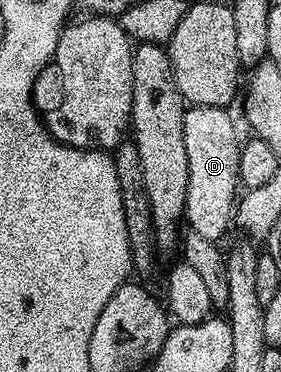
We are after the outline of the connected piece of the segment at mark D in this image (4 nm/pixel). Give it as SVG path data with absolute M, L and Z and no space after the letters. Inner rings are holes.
M197 105L188 108L183 115L183 130L185 131L185 159L189 159L189 187L187 188L186 224L190 232L201 235L201 239L209 239L216 243L222 242L227 228L232 228L233 214L237 208L237 192L241 182L239 179L239 151L241 136L235 130L235 121L227 114L226 108L205 107Z

